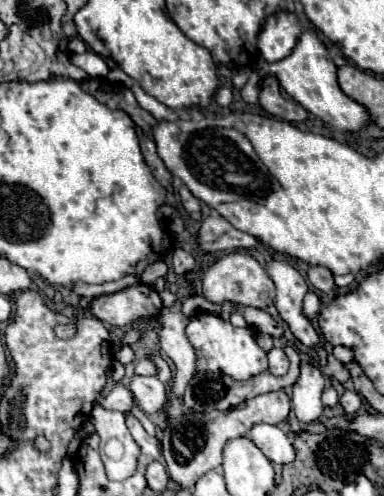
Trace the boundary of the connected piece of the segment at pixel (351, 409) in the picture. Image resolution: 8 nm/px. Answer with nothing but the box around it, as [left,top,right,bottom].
[339,390,361,414]

